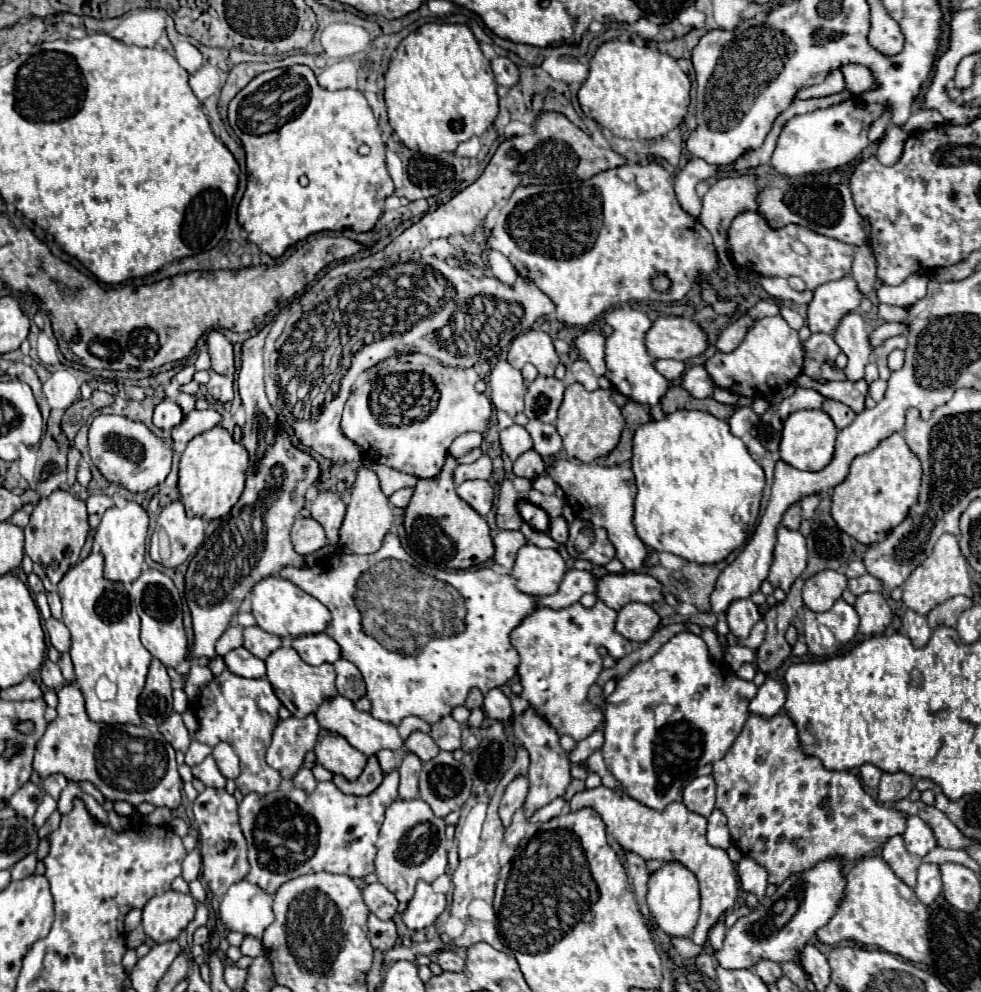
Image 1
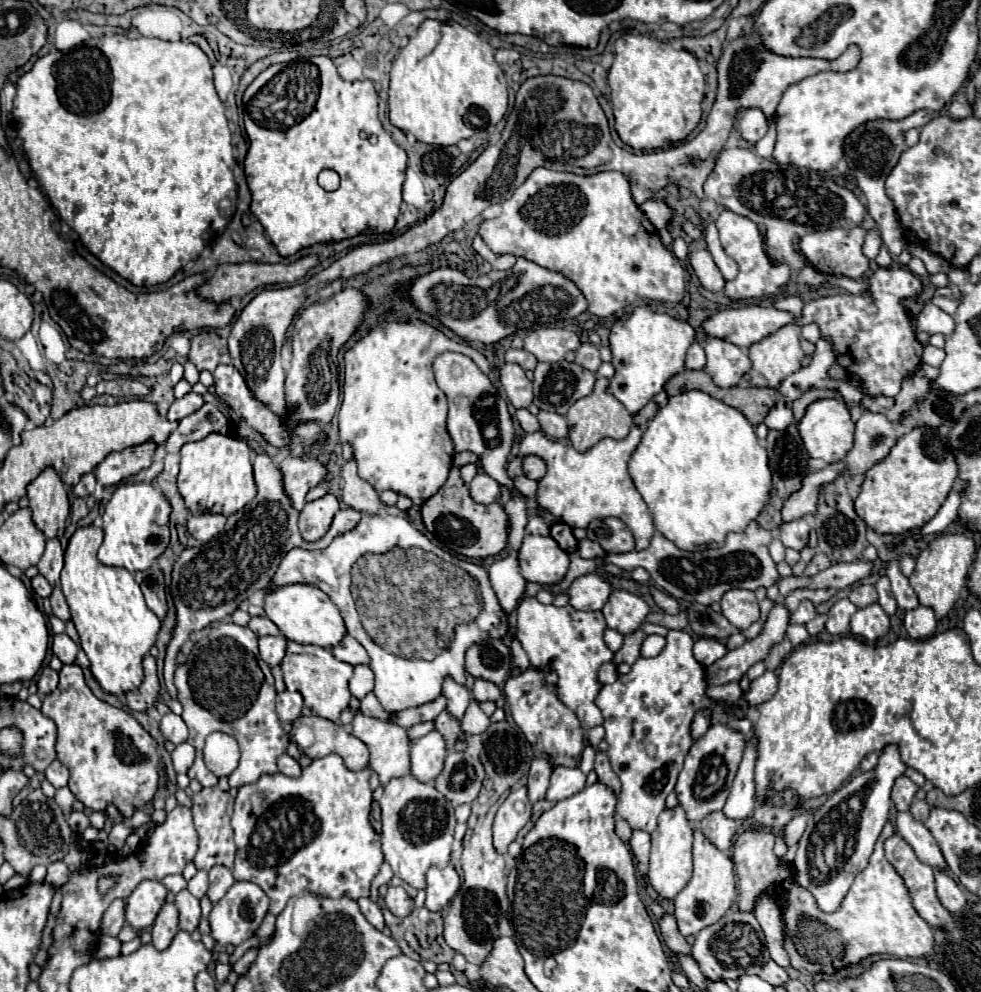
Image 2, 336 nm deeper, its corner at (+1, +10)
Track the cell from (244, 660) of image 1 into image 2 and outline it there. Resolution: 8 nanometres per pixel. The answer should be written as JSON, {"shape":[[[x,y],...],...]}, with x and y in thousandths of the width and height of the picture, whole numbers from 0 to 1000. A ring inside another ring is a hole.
{"shape":[[[271,641],[263,645],[265,649],[265,661],[267,665],[277,673],[283,671],[292,657],[292,643],[290,641]]]}

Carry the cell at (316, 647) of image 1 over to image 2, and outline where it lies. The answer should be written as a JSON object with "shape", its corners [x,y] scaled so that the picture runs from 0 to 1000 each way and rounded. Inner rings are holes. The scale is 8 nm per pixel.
{"shape":[[[355,639],[349,643],[349,647],[345,651],[338,653],[338,659],[340,659],[340,663],[345,663],[349,667],[355,667],[359,671],[375,669],[375,659],[373,659],[371,651],[363,643],[359,643]]]}

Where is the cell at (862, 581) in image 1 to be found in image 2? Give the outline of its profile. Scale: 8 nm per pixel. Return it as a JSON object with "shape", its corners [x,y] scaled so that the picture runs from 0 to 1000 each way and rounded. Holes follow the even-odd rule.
{"shape":[[[877,589],[877,591],[871,591],[871,593],[869,593],[869,597],[864,599],[864,603],[866,603],[875,613],[879,613],[879,611],[885,611],[885,609],[893,607],[893,605],[895,605],[895,599],[893,599],[893,593],[891,593],[889,589]]]}

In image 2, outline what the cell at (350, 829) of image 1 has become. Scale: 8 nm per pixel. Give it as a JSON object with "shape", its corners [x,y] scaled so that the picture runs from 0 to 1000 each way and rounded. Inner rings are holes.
{"shape":[[[336,760],[318,766],[304,784],[294,784],[290,780],[267,782],[263,788],[243,794],[236,821],[241,849],[241,867],[236,875],[239,885],[263,891],[275,905],[277,921],[285,921],[292,909],[310,897],[336,905],[345,905],[353,899],[361,907],[377,903],[377,891],[385,883],[391,863],[387,859],[385,841],[375,827],[380,800],[375,784],[375,774],[367,778],[355,776],[345,760]]]}

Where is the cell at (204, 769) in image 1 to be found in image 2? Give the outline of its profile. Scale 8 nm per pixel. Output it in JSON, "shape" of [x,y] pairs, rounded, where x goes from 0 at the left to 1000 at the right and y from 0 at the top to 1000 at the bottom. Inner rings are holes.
{"shape":[[[226,627],[214,633],[208,645],[202,645],[192,661],[192,667],[179,673],[177,690],[181,694],[181,706],[188,712],[186,724],[192,730],[192,748],[200,754],[200,766],[192,776],[194,784],[200,784],[206,793],[219,792],[222,784],[212,776],[207,765],[209,745],[214,738],[224,736],[239,742],[245,750],[245,772],[234,780],[234,792],[245,794],[259,790],[267,780],[281,780],[281,766],[292,758],[296,744],[290,740],[287,730],[279,718],[279,683],[275,673],[263,661],[263,641],[239,627]],[[224,690],[224,692],[212,692]],[[234,690],[234,714],[232,702],[228,702]],[[253,694],[253,696],[251,696]]]}

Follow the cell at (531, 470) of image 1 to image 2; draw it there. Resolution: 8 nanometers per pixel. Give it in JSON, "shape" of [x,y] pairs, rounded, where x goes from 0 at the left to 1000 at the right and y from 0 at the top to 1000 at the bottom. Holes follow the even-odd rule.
{"shape":[[[534,460],[532,472],[534,472],[534,478],[542,484],[550,484],[557,478],[557,468],[548,460]]]}

